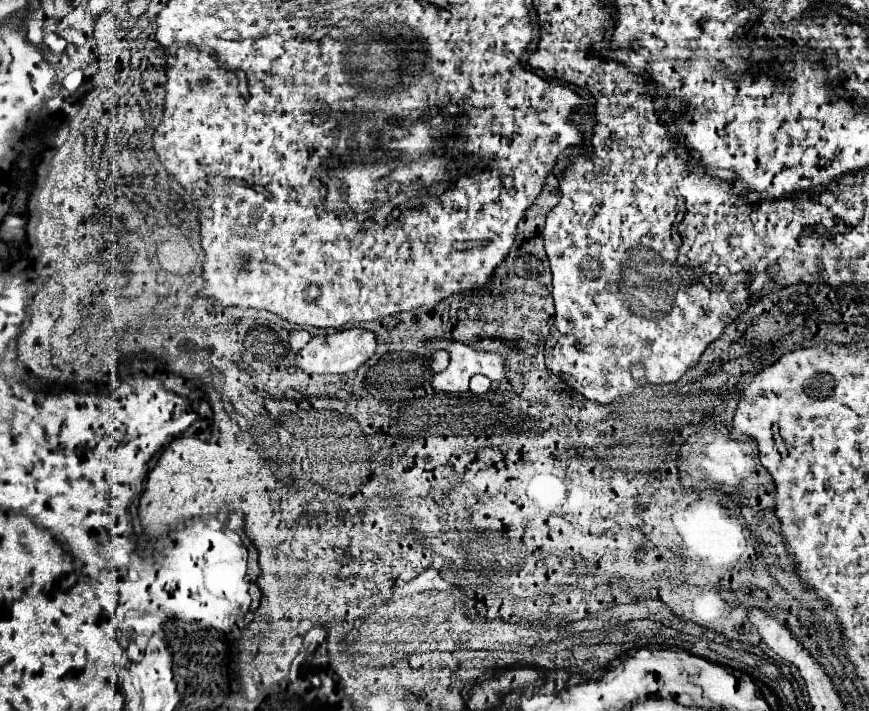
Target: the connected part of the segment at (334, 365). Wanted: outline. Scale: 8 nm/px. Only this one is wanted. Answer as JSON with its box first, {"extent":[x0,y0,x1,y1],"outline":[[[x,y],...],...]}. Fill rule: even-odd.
{"extent":[296,329,378,373],"outline":[[[344,329],[338,333],[314,337],[296,357],[296,365],[302,367],[306,373],[352,373],[358,367],[362,367],[378,349],[378,339],[376,333],[368,329]]]}

